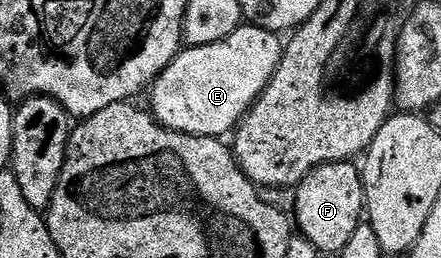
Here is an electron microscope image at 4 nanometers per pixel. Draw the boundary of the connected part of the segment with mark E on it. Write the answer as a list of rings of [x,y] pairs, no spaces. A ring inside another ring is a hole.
[[[246,23],[244,26],[237,28],[235,34],[231,34],[223,42],[215,42],[211,46],[199,46],[198,48],[186,47],[184,50],[178,52],[177,57],[171,62],[171,66],[167,66],[167,70],[159,73],[157,79],[151,85],[151,93],[153,92],[151,111],[153,116],[165,128],[170,128],[183,134],[191,134],[192,136],[216,136],[218,138],[228,137],[236,129],[237,125],[240,124],[242,118],[247,115],[254,102],[261,97],[262,90],[268,86],[269,80],[273,76],[273,71],[279,66],[282,51],[283,40],[278,33],[269,32],[266,28],[256,28],[256,26],[250,23]]]

